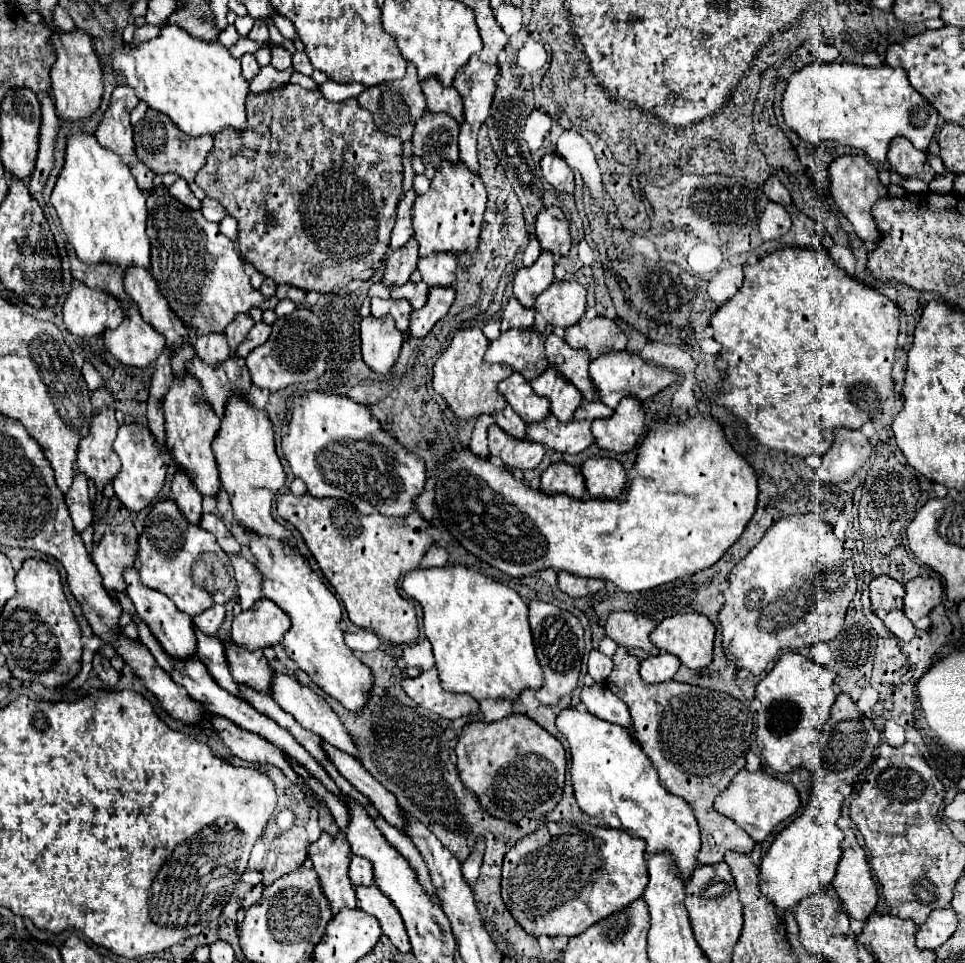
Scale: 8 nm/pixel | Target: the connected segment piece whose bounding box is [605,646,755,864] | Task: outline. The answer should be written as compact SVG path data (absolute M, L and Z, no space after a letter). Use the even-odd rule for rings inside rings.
M621 646L613 656L613 664L605 680L607 688L627 704L641 750L653 762L663 786L671 794L681 796L697 818L701 828L699 864L723 862L727 850L751 854L755 846L753 838L733 824L731 818L723 818L713 808L715 798L727 790L735 774L745 766L745 754L753 734L753 714L749 708L729 694L675 680L647 684L639 676L639 660L629 656L627 650L621 650Z

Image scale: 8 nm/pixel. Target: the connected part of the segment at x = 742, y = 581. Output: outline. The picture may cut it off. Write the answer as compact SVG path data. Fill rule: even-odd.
M791 514L779 518L761 538L761 542L735 564L729 574L729 586L723 592L725 604L719 612L723 626L723 648L735 640L735 664L759 676L777 658L779 650L799 650L839 636L849 602L857 592L855 562L845 556L847 546L833 534L833 526L817 514Z

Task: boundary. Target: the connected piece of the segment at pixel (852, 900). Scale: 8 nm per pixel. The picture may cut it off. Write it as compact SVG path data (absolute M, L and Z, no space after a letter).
M847 826L847 828L843 828L843 834L845 834L845 838L843 838L843 842L841 842L843 854L841 854L841 862L839 862L839 866L837 866L837 874L835 874L835 878L833 878L833 886L835 886L835 890L837 890L837 896L839 896L841 902L843 902L845 910L849 912L849 916L855 918L855 920L865 922L865 920L871 916L871 912L875 910L879 894L877 894L877 886L875 886L875 882L873 882L873 878L871 878L871 870L869 870L869 864L867 864L865 850L857 844L855 832Z

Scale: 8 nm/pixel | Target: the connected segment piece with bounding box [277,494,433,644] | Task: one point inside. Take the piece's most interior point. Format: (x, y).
(363, 557)

